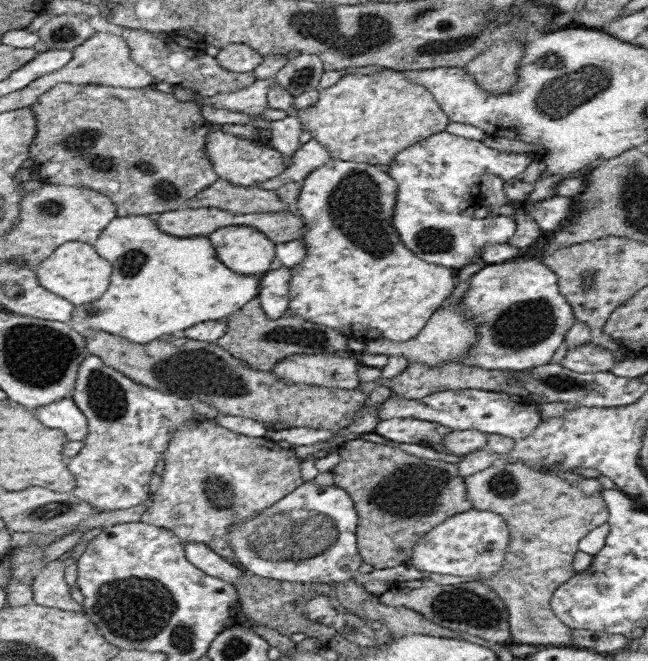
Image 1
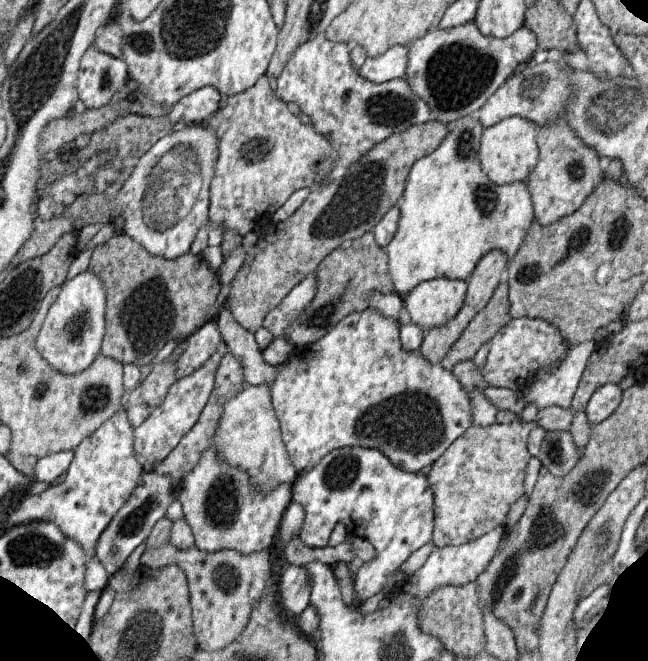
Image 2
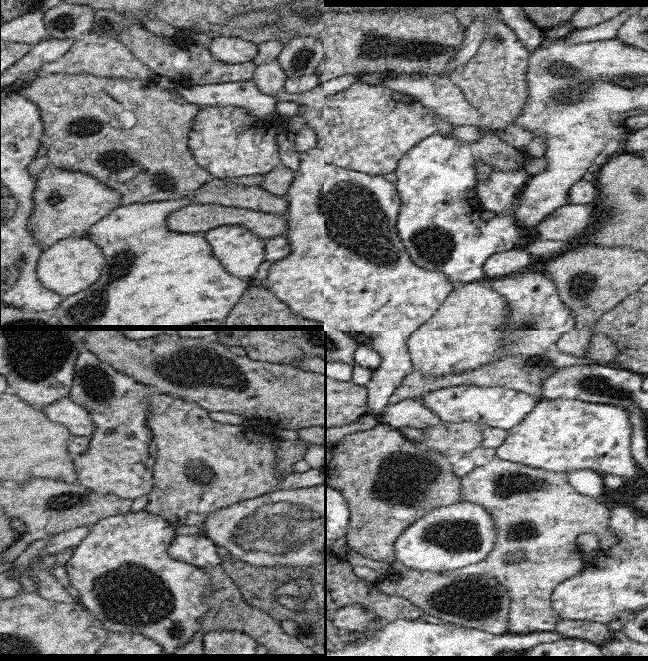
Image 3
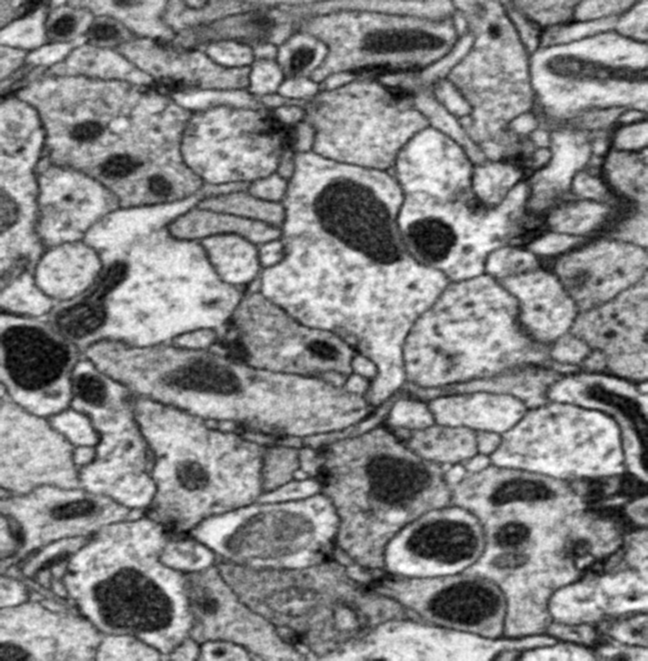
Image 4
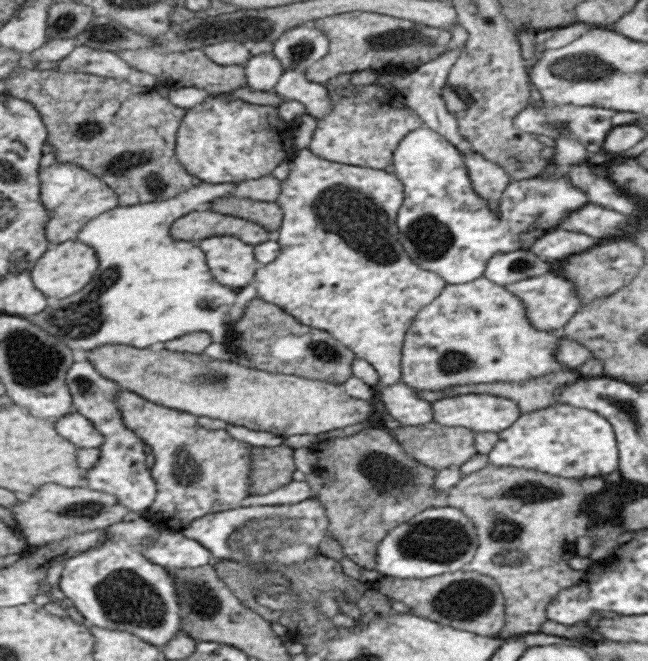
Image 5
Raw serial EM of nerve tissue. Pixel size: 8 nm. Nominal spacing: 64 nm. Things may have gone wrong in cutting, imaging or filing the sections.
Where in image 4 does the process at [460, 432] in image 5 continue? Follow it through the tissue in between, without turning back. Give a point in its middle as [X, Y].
[437, 444]

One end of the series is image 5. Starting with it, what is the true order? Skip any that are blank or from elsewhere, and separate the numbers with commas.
5, 4, 3, 2, 1

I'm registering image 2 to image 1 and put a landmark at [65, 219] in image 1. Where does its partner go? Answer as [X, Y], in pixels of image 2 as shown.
[557, 172]

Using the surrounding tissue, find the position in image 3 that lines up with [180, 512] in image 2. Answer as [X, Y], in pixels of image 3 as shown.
[558, 348]

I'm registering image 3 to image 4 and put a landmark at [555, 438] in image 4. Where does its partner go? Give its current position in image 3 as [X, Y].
[558, 432]

